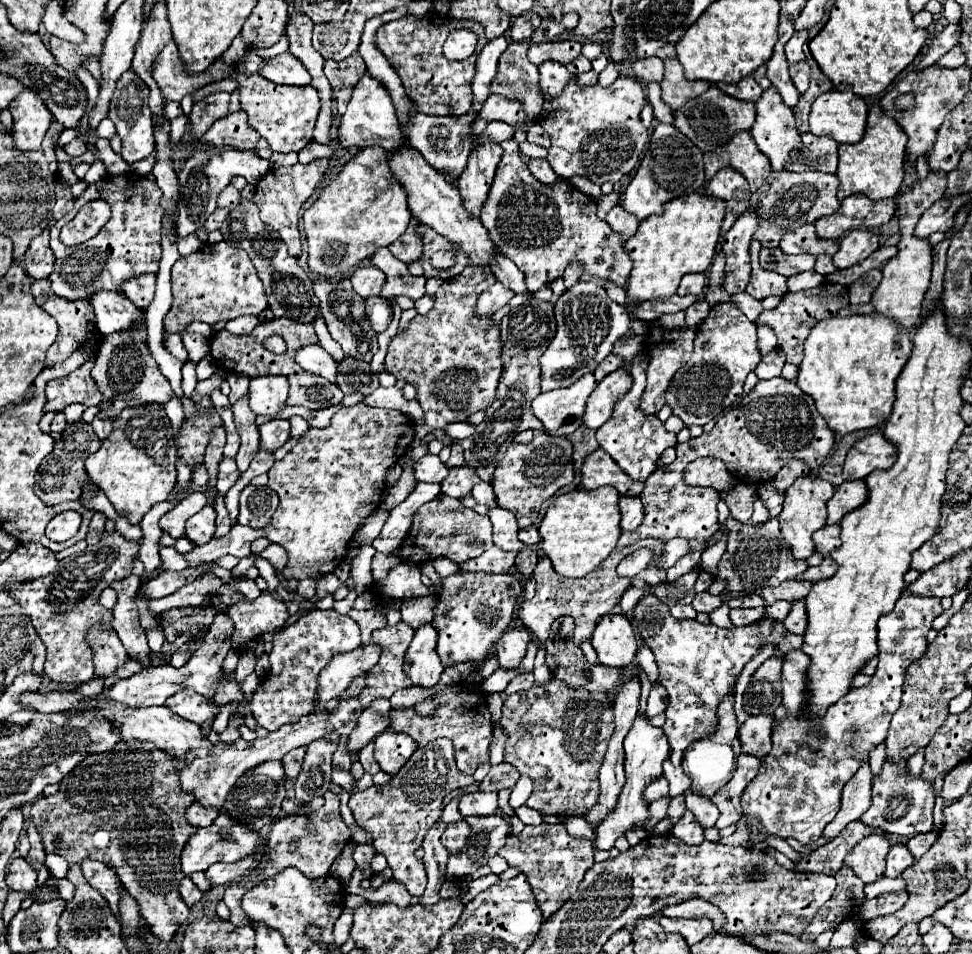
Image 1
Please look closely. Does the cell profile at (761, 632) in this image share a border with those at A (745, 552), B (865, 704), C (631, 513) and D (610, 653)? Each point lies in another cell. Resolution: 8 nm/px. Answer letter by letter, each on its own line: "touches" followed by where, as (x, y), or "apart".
A: apart
B: apart
C: apart
D: touches (635, 629)

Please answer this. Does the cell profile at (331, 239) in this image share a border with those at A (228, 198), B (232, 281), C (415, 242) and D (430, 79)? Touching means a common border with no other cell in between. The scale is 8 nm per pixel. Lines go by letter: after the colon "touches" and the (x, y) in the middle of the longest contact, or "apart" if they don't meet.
A: apart
B: apart
C: touches (401, 233)
D: apart

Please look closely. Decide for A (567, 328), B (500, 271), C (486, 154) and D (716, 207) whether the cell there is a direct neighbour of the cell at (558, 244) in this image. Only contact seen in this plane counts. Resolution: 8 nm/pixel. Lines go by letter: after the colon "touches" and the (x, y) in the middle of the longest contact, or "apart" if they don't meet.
A: touches (593, 281)
B: touches (516, 267)
C: touches (493, 179)
D: touches (631, 263)

